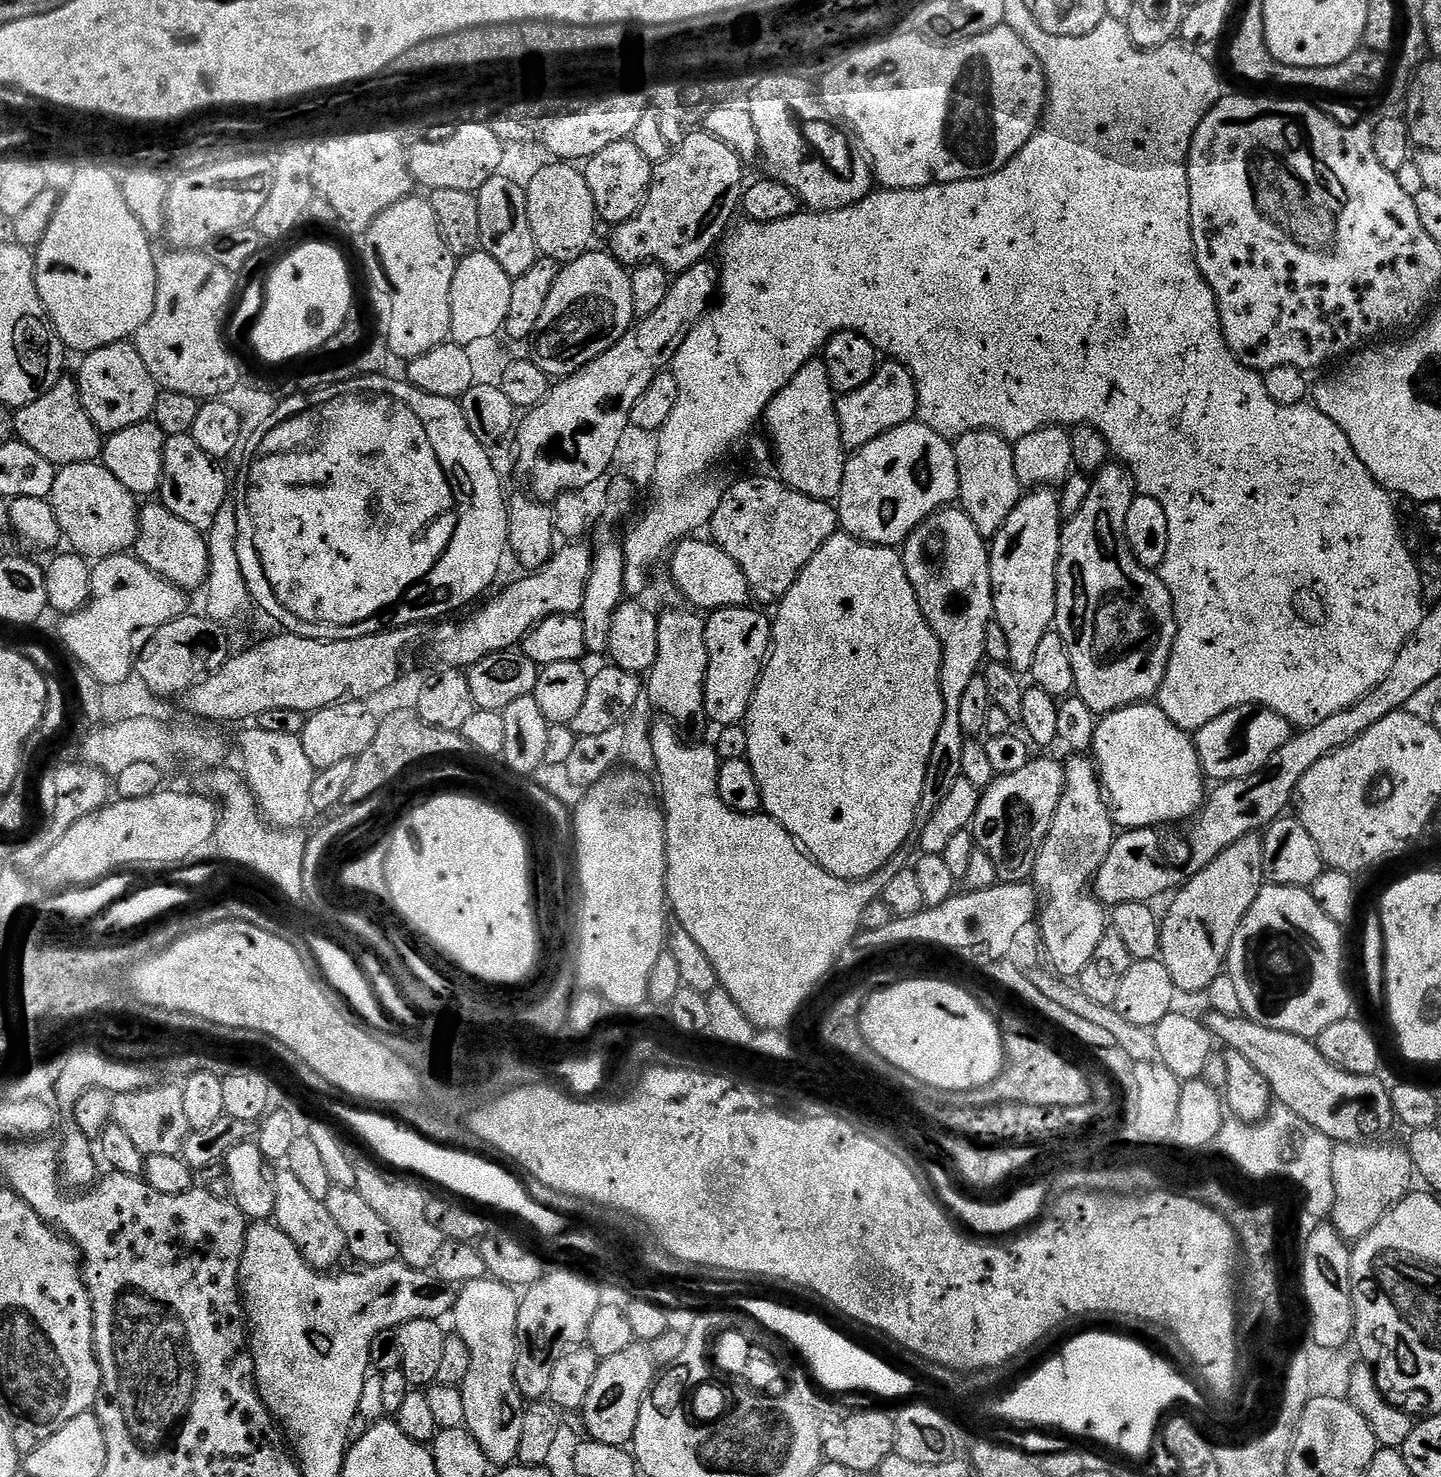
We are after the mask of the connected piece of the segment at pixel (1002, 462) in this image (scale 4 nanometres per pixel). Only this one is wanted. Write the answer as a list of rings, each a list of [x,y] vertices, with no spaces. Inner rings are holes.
[[[968,432],[954,444],[960,475],[959,507],[986,538],[994,537],[1010,518],[1022,495],[1022,485],[1014,470],[1013,445],[999,432]]]

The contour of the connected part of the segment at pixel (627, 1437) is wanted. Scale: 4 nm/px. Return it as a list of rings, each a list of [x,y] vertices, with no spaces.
[[[633,1342],[629,1348],[622,1350],[622,1354],[603,1357],[582,1409],[584,1424],[588,1427],[587,1435],[598,1442],[610,1442],[621,1446],[631,1445],[634,1426],[638,1426],[638,1410],[642,1410],[642,1402],[647,1398],[657,1372],[658,1366],[652,1361],[649,1345],[644,1342]]]

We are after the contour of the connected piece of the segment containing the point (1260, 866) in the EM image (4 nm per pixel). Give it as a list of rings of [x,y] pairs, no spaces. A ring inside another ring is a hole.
[[[1253,834],[1234,842],[1210,866],[1206,866],[1196,876],[1188,876],[1186,883],[1171,897],[1172,905],[1168,913],[1163,913],[1160,925],[1160,956],[1166,970],[1170,970],[1174,986],[1181,993],[1207,993],[1216,978],[1225,971],[1228,962],[1230,942],[1234,942],[1234,934],[1246,918],[1246,910],[1254,906],[1254,898],[1262,891],[1266,883],[1264,874],[1264,842],[1259,835]]]

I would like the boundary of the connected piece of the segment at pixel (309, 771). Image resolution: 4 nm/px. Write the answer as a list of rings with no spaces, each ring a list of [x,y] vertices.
[[[255,726],[249,728],[240,740],[240,748],[244,751],[242,772],[259,801],[259,809],[268,824],[277,829],[299,829],[312,812],[310,786],[314,786],[318,769],[310,762],[299,736],[274,734]]]

